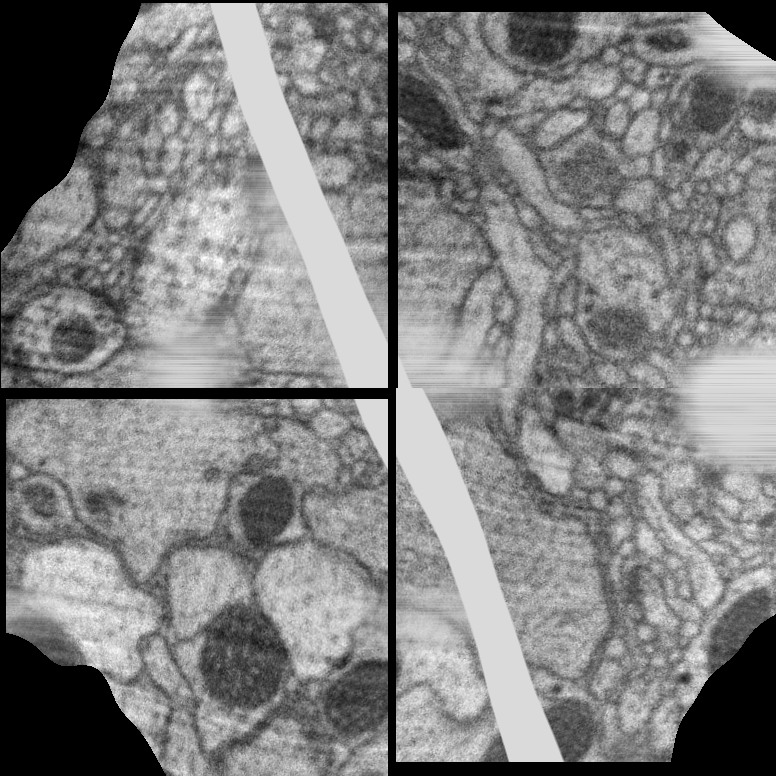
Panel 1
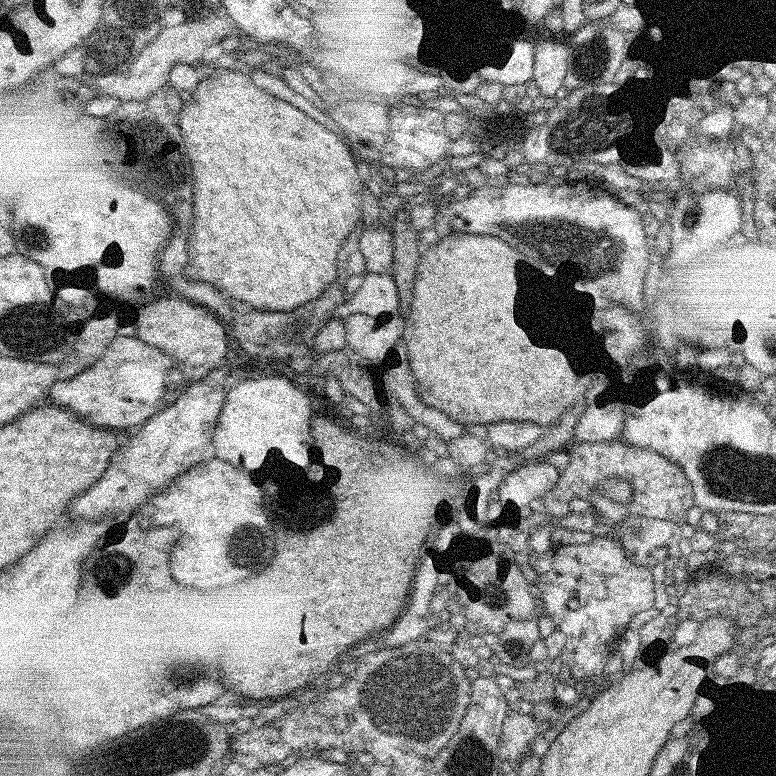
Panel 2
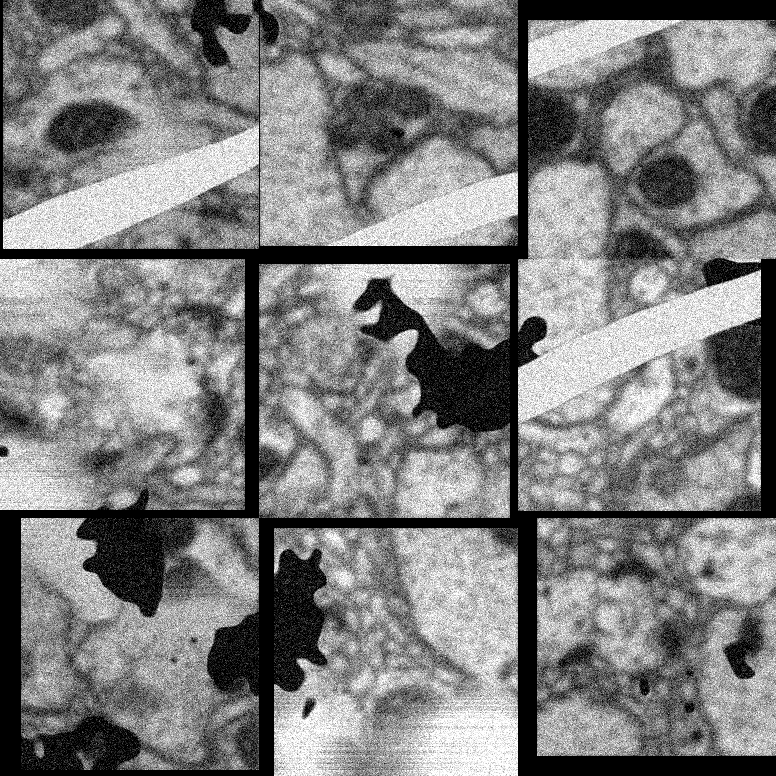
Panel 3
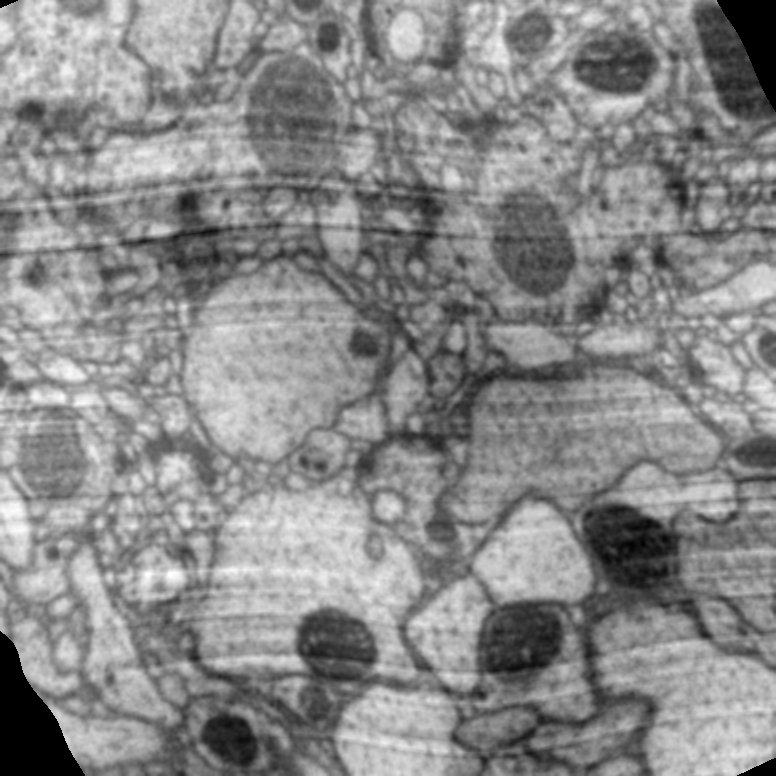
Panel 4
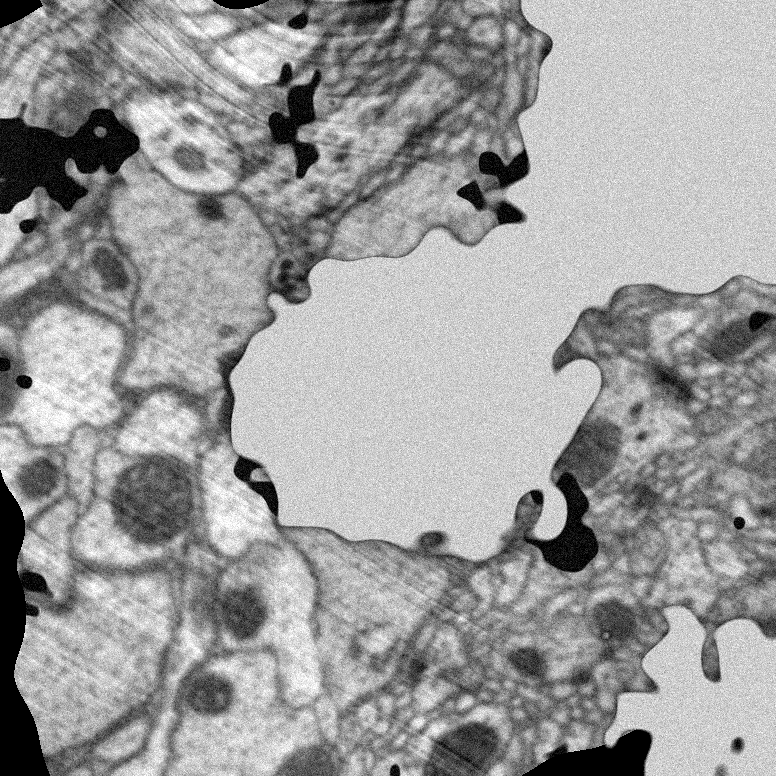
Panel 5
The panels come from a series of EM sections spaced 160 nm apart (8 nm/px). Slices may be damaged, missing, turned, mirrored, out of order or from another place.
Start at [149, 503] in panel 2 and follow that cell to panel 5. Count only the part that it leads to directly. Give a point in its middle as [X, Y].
[273, 598]

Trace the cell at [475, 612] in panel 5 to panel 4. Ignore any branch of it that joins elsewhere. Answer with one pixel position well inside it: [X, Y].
[754, 285]

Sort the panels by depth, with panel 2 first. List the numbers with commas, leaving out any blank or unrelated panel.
2, 3, 5, 1, 4

